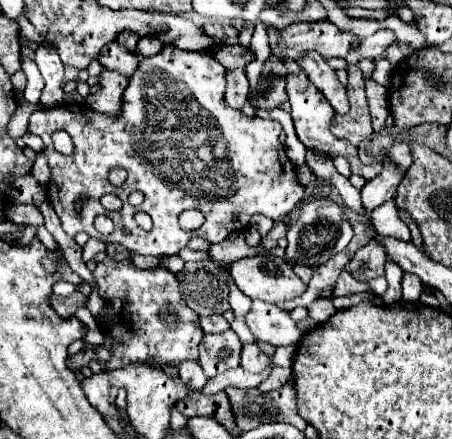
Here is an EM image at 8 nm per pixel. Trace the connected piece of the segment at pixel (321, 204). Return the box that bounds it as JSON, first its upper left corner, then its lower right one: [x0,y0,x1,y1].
[287,198,353,268]

